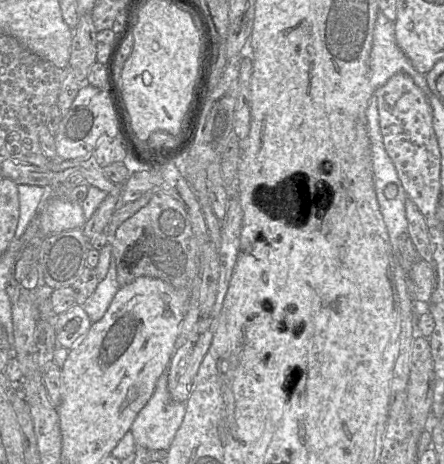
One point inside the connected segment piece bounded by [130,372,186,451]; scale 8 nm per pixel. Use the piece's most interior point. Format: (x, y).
(154, 428)

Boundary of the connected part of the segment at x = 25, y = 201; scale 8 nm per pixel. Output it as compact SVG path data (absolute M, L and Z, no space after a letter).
M18 184L19 220L14 238L21 238L27 226L40 212L40 205L54 196L53 192L47 193L46 188L36 185Z

